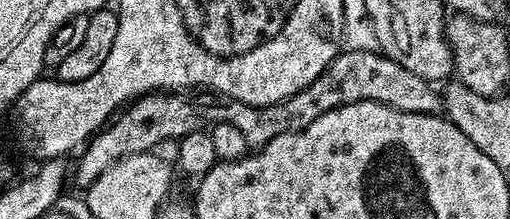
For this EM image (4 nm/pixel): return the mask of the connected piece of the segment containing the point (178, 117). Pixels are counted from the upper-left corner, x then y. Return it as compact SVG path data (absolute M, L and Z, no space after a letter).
M182 92L148 93L146 97L140 97L134 103L128 104L106 128L95 134L91 143L95 145L88 144L82 150L84 153L79 161L79 181L83 187L90 187L120 157L158 150L162 141L178 142L180 137L200 132L202 125L199 124L202 121L203 117L195 110L194 103Z

